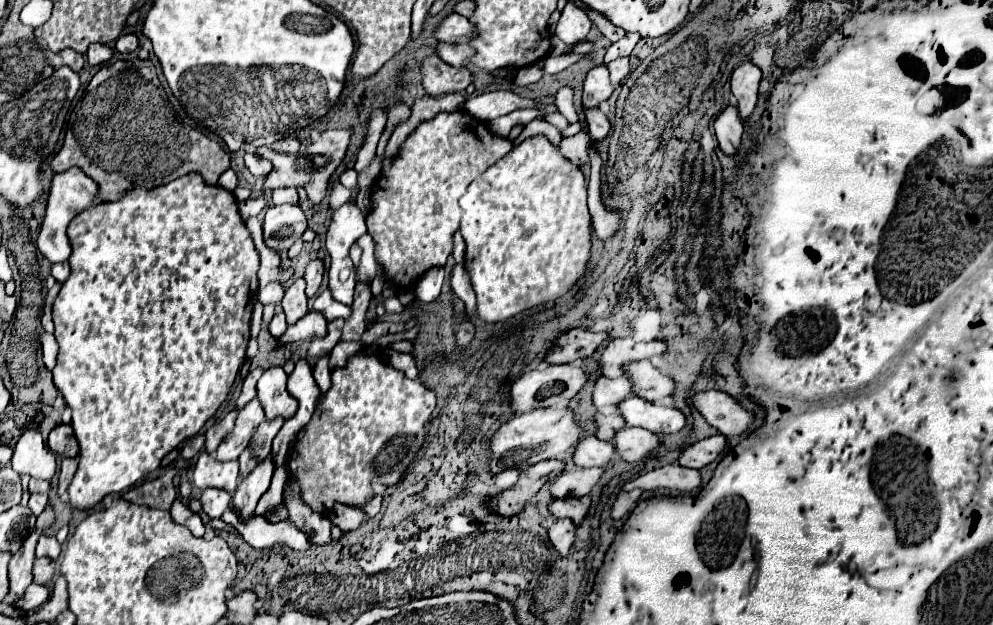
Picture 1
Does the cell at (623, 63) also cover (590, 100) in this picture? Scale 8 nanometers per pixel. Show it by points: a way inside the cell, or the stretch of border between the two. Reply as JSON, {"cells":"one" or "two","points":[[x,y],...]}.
{"cells":"two","points":[[605,64],[609,71],[610,81],[616,88]]}

